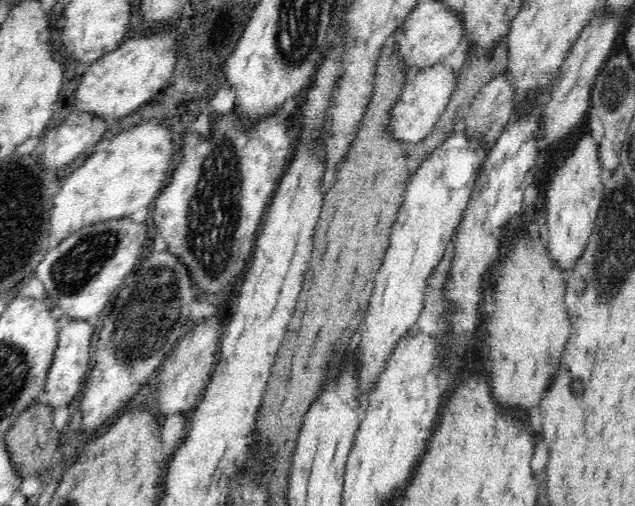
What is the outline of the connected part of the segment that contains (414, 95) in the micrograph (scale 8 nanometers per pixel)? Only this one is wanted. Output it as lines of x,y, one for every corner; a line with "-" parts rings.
437,62
432,66
414,71
412,76
405,81
396,104
392,106
389,127
391,129
388,130
394,139
402,141
406,147
418,144
432,134
436,122
446,110
457,83
457,76
448,63

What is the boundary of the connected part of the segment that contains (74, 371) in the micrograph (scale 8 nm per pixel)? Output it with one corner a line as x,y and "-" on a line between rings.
71,321
59,330
58,344
48,371
46,384
43,391
46,392
46,404
58,410
62,406
74,406
79,397
76,395
82,392
82,383
86,380
88,369
91,367
90,344
92,344
92,334
98,332
98,327
94,327
88,321

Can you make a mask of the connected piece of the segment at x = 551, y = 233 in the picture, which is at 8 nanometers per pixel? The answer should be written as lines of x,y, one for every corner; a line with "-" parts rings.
587,129
574,144
572,153
568,154
556,172
550,178
546,192
546,224
548,229
547,250
553,263
562,267
568,274
586,250
592,229
596,224
600,206
604,199
604,183
601,178
598,144

